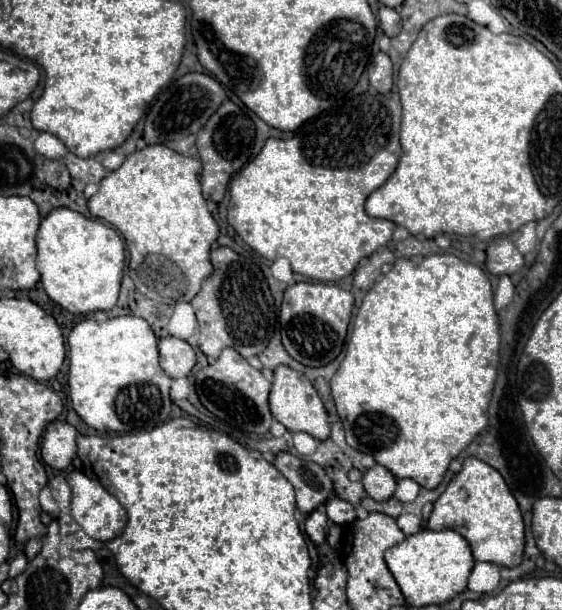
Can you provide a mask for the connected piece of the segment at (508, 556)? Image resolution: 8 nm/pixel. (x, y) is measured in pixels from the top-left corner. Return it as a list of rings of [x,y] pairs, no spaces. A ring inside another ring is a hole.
[[[466,458],[462,472],[456,474],[446,492],[434,502],[434,508],[426,520],[426,530],[444,528],[458,532],[468,542],[472,556],[478,562],[492,562],[507,568],[516,567],[522,562],[525,530],[518,504],[504,478],[478,458]]]

